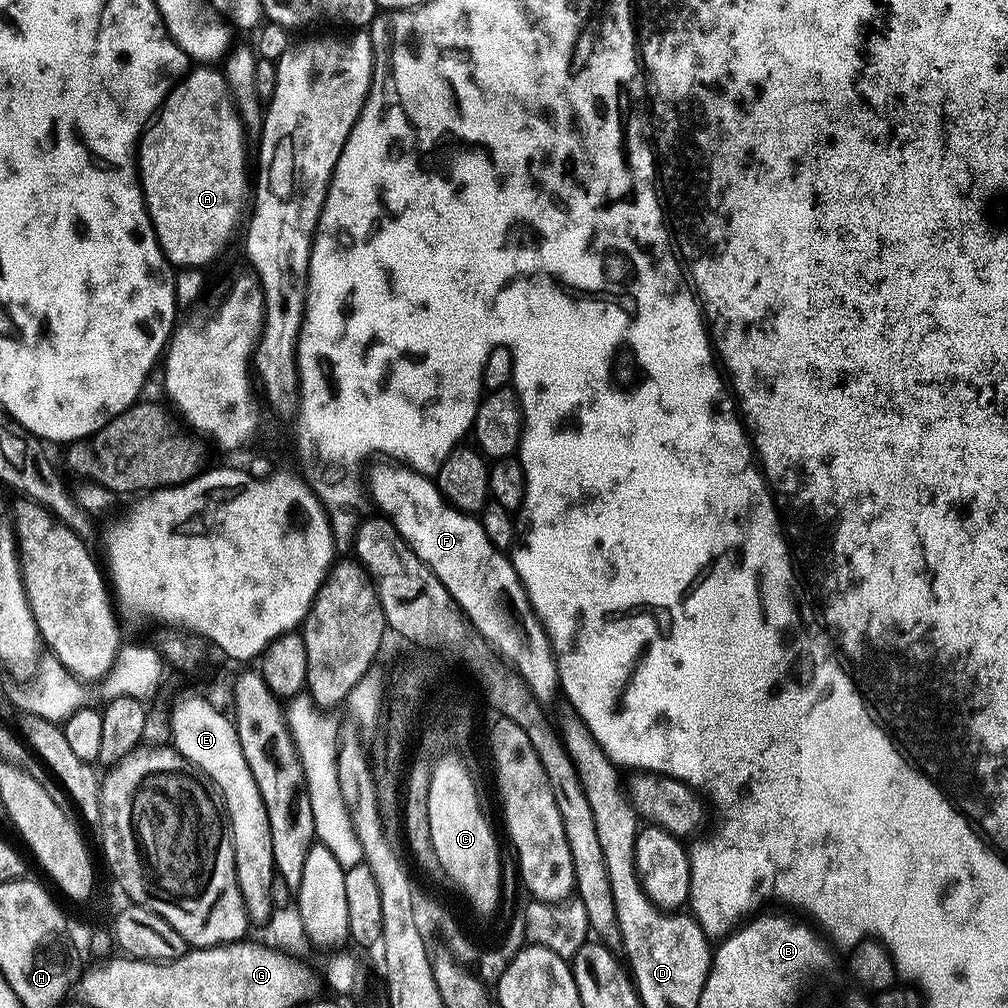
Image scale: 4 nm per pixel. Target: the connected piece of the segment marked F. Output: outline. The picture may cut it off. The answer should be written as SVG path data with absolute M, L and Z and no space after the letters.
M407 466L392 467L396 468L376 468L369 474L368 488L372 491L373 502L389 516L387 519L396 535L412 546L420 561L440 579L442 586L446 586L446 590L456 599L469 622L523 676L537 700L548 702L558 678L556 657L552 654L552 645L548 642L544 627L536 619L536 613L532 611L528 595L524 592L524 583L520 580L520 575L512 565L511 559L501 549L493 546L490 538L486 538L486 530L475 515L451 507L429 477L421 476Z

